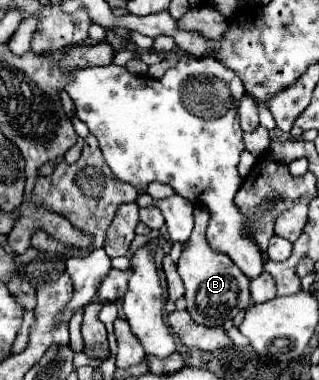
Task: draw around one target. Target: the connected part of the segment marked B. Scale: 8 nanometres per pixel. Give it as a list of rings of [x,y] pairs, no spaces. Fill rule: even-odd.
[[[197,205],[195,207],[195,229],[189,237],[189,243],[183,245],[183,253],[177,263],[177,271],[185,285],[185,299],[187,299],[187,311],[193,317],[195,323],[205,327],[223,325],[227,317],[235,313],[235,309],[241,307],[239,297],[249,297],[249,279],[237,269],[233,259],[229,259],[223,253],[217,253],[209,247],[205,239],[205,229],[209,223],[209,209]]]

